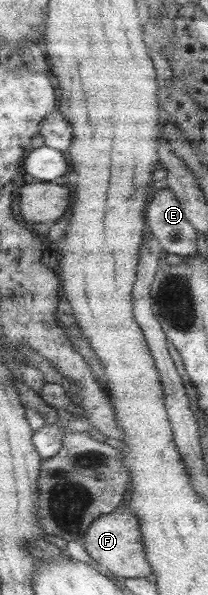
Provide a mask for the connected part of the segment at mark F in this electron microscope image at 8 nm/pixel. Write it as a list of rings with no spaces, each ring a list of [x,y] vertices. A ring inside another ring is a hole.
[[[124,508],[98,517],[85,532],[83,541],[88,556],[117,579],[140,579],[152,574],[144,555],[140,522]]]

